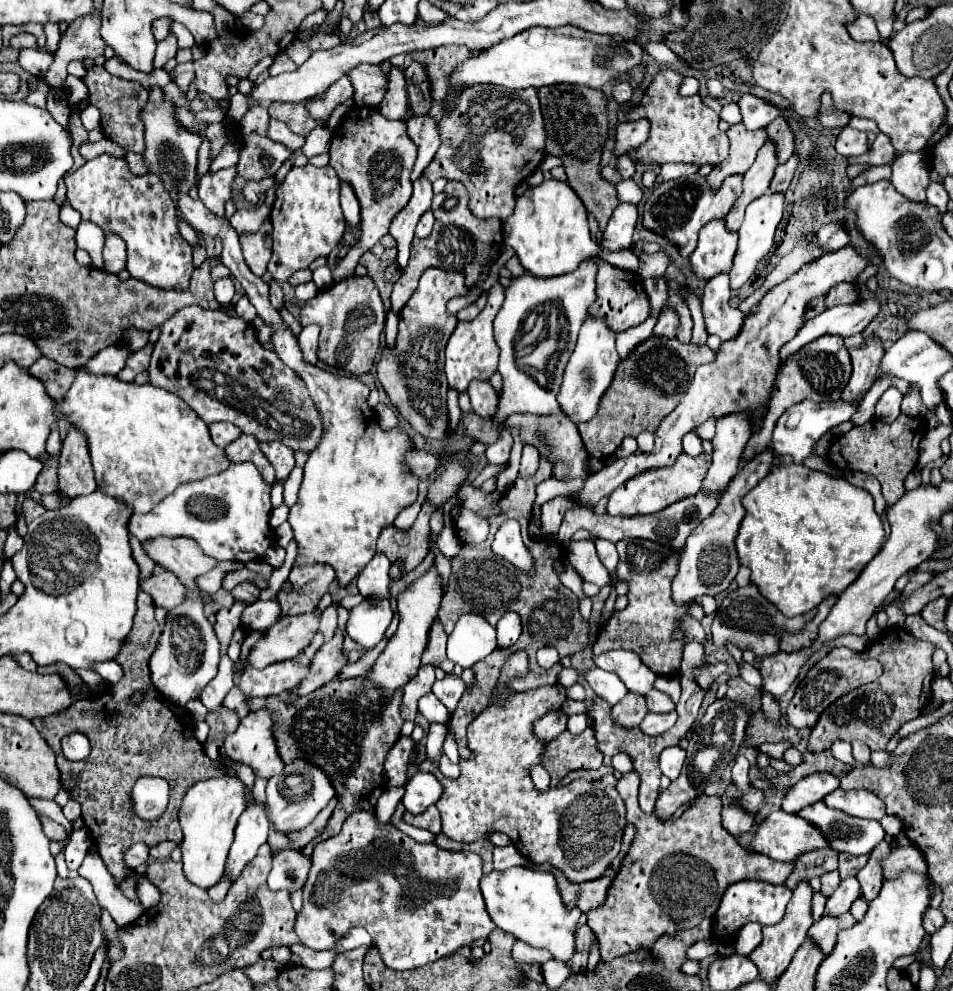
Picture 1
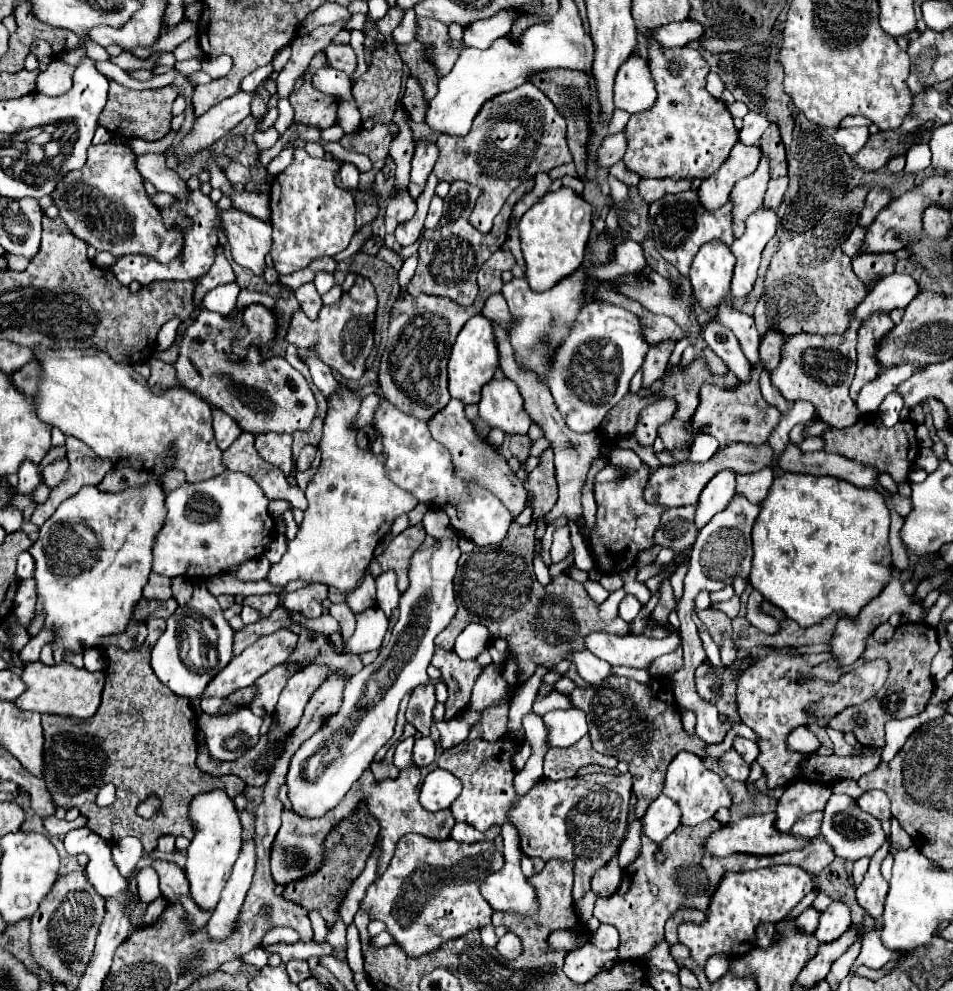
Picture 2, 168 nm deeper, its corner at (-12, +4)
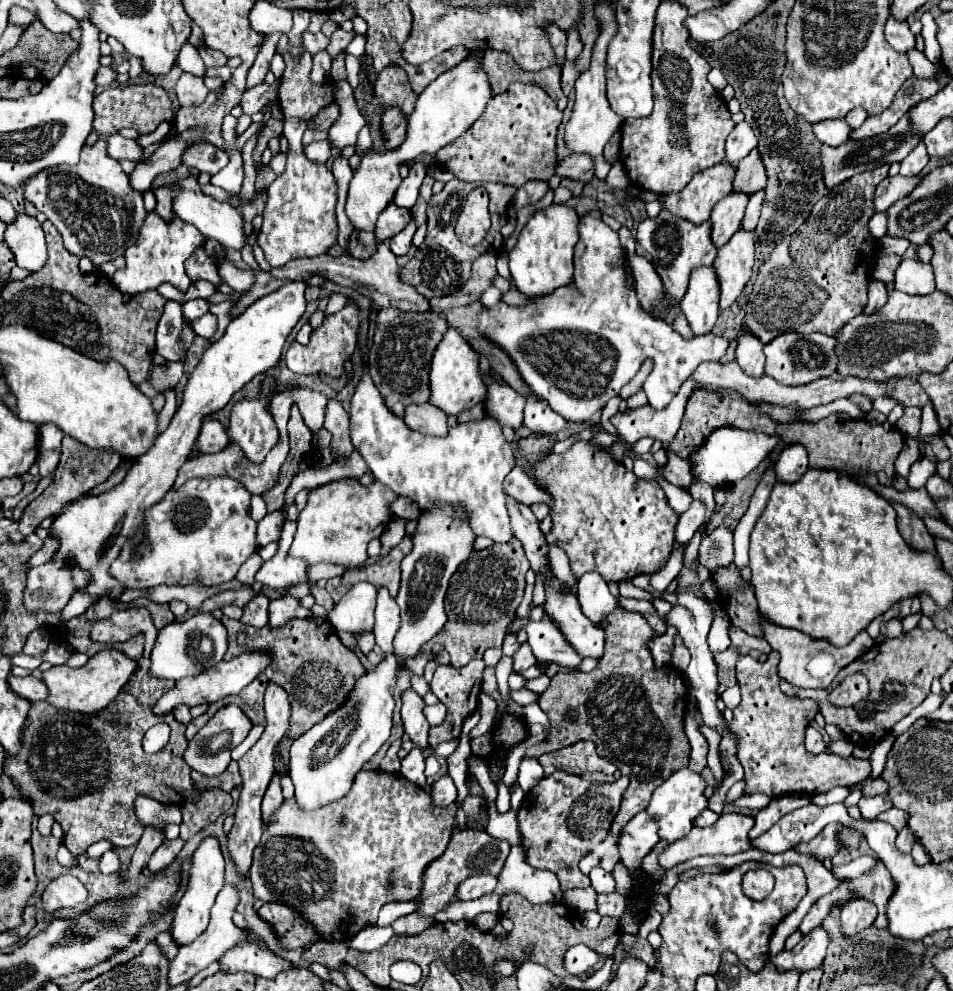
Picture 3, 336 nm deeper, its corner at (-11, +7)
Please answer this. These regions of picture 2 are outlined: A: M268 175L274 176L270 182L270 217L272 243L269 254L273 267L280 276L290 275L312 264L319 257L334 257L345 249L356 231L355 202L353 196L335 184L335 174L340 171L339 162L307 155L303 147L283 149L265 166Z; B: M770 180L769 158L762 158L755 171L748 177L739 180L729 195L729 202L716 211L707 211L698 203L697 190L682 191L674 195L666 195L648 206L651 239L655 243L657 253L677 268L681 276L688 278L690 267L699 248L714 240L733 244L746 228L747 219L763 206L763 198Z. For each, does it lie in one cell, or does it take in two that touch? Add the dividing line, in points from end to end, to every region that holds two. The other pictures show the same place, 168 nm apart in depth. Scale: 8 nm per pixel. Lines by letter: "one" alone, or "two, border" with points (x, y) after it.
A: two, border (294, 148), (290, 163), (274, 176)
B: two, border (729, 201), (731, 206), (731, 232), (734, 238)

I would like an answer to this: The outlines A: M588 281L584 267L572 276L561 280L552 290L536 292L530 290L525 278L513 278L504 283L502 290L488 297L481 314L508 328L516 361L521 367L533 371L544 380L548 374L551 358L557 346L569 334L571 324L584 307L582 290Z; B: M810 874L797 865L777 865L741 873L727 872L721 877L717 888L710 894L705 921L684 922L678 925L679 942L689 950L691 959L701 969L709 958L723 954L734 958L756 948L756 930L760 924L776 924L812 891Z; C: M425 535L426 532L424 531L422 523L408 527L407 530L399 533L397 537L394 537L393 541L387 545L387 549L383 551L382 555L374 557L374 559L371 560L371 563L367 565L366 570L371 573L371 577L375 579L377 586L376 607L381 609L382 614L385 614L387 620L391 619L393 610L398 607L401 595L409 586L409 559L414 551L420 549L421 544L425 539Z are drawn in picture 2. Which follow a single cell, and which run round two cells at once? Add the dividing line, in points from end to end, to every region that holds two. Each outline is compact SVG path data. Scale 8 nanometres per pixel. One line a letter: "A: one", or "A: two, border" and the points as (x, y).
A: two, border (501, 292), (513, 320), (512, 325), (508, 328)
B: one
C: two, border (375, 579), (382, 572), (391, 570), (395, 575), (396, 588), (402, 593)

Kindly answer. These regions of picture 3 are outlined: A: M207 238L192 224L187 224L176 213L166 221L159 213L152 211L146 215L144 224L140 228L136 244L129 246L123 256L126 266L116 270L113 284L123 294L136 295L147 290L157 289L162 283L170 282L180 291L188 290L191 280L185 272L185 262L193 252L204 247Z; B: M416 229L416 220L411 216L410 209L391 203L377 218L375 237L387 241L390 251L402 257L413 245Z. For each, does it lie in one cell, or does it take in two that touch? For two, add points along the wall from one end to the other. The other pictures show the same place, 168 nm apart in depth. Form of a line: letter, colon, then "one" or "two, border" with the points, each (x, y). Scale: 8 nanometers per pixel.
A: one
B: two, border (411, 216), (410, 221), (403, 229), (398, 231), (388, 241)

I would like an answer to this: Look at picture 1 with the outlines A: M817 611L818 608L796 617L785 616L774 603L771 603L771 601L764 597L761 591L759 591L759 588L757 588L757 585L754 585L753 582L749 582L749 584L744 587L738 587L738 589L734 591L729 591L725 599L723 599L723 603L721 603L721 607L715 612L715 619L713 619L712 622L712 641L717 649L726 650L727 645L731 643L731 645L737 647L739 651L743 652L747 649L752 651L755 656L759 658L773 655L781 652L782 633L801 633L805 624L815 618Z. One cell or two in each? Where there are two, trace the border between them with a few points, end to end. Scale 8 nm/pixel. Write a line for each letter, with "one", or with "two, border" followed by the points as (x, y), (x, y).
A: one

